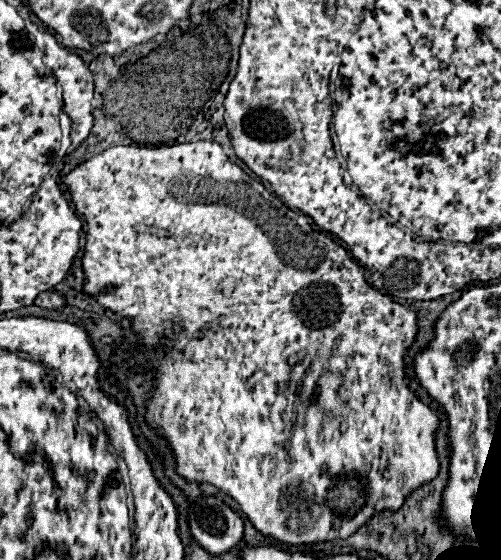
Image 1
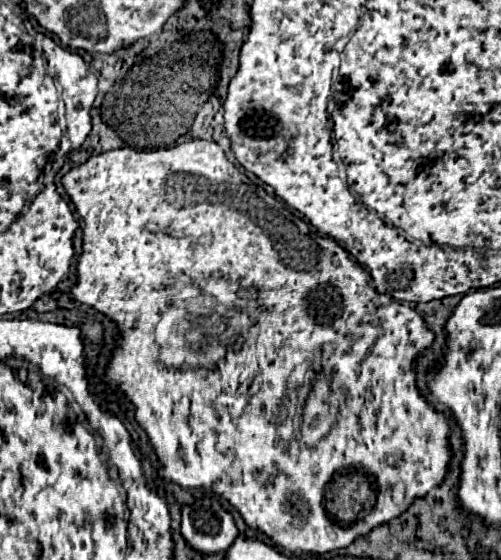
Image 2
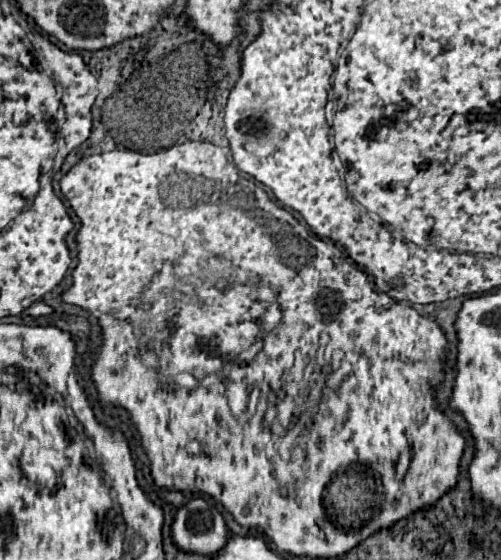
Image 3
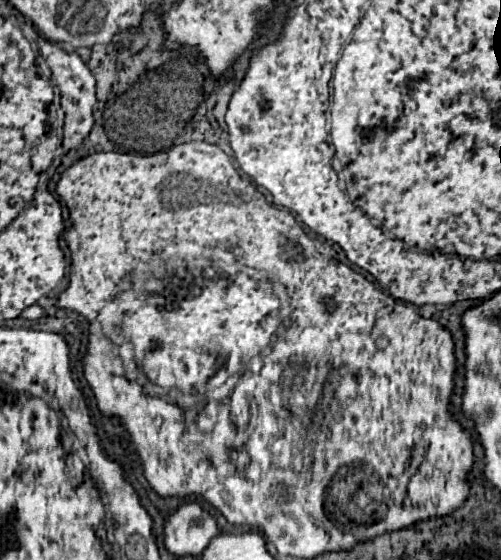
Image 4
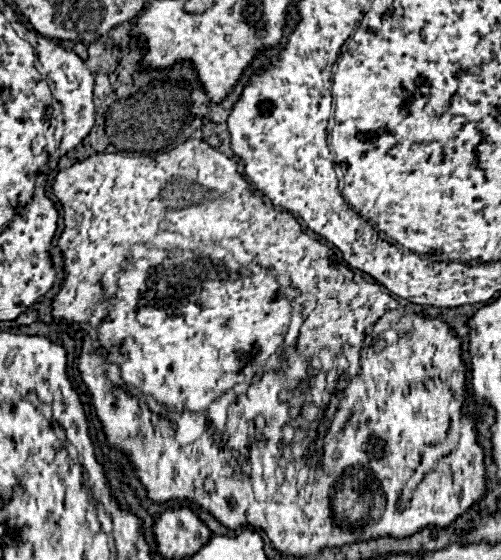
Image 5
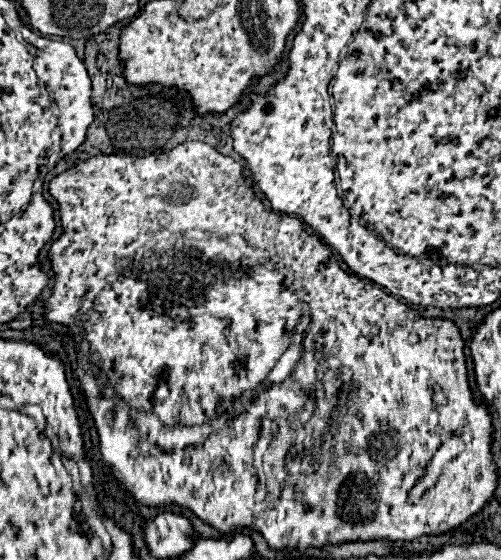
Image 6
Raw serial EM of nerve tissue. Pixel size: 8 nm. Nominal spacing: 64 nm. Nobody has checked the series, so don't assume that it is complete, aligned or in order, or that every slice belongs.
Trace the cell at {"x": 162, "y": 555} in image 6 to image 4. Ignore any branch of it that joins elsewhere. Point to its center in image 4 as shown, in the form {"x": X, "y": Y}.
{"x": 187, "y": 533}

